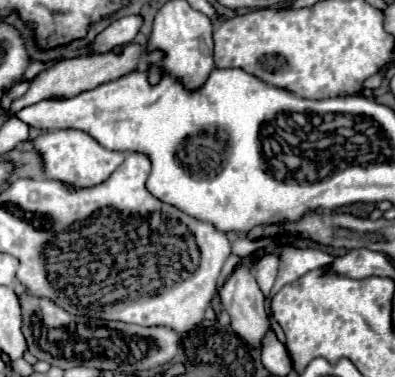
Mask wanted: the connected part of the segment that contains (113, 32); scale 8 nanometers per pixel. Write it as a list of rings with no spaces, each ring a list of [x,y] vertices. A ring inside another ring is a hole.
[[[124,16],[120,20],[114,20],[102,34],[98,34],[94,42],[96,52],[108,52],[114,46],[130,44],[136,38],[142,22],[142,16]]]

